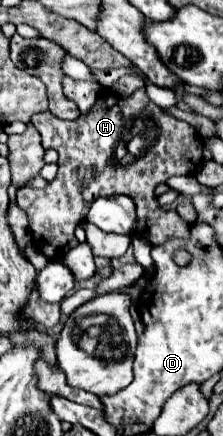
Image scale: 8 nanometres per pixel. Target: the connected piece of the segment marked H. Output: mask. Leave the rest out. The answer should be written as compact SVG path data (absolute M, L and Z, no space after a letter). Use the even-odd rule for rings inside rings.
M108 90L106 94L102 94L102 96L98 98L96 106L94 106L86 116L80 116L78 120L60 120L60 118L56 118L56 116L50 114L50 112L40 112L40 114L32 116L32 124L34 124L36 130L40 132L40 136L42 136L42 146L44 146L44 148L68 148L68 152L60 152L60 150L56 150L56 152L60 154L60 160L58 160L60 170L58 170L58 176L56 176L46 188L35 189L25 186L18 189L16 194L16 202L18 206L22 208L22 210L26 212L26 216L28 216L28 224L30 224L32 240L34 240L34 244L40 248L40 252L42 252L46 258L54 258L54 256L58 256L58 254L64 254L64 252L70 250L72 246L76 246L76 244L78 244L76 236L74 236L74 228L76 228L76 224L82 222L82 220L86 218L86 214L88 214L88 210L90 210L90 206L92 206L92 202L94 202L96 198L100 198L100 196L110 196L110 194L128 194L128 196L134 198L136 208L138 208L138 210L136 210L136 212L138 212L138 236L146 238L152 246L160 246L162 242L168 242L168 240L172 240L172 238L190 238L190 234L188 234L188 232L190 232L190 224L188 224L188 222L182 222L180 216L178 216L176 212L170 214L170 212L164 212L164 210L160 208L160 204L158 204L158 200L156 200L156 186L158 186L160 182L166 182L166 180L172 178L172 176L192 176L192 174L194 174L194 168L196 168L196 170L200 168L200 164L202 164L202 160L204 160L204 146L202 146L200 134L196 134L194 126L190 126L188 122L176 120L176 118L170 116L170 114L164 114L154 102L148 100L148 96L144 94L144 90L138 90L138 92L136 92L132 98L128 98L128 100L122 100L122 98L114 96L112 90ZM134 140L140 140L140 142L142 142L142 146L140 146L138 150L132 150L132 148L130 148L130 144L132 144Z

